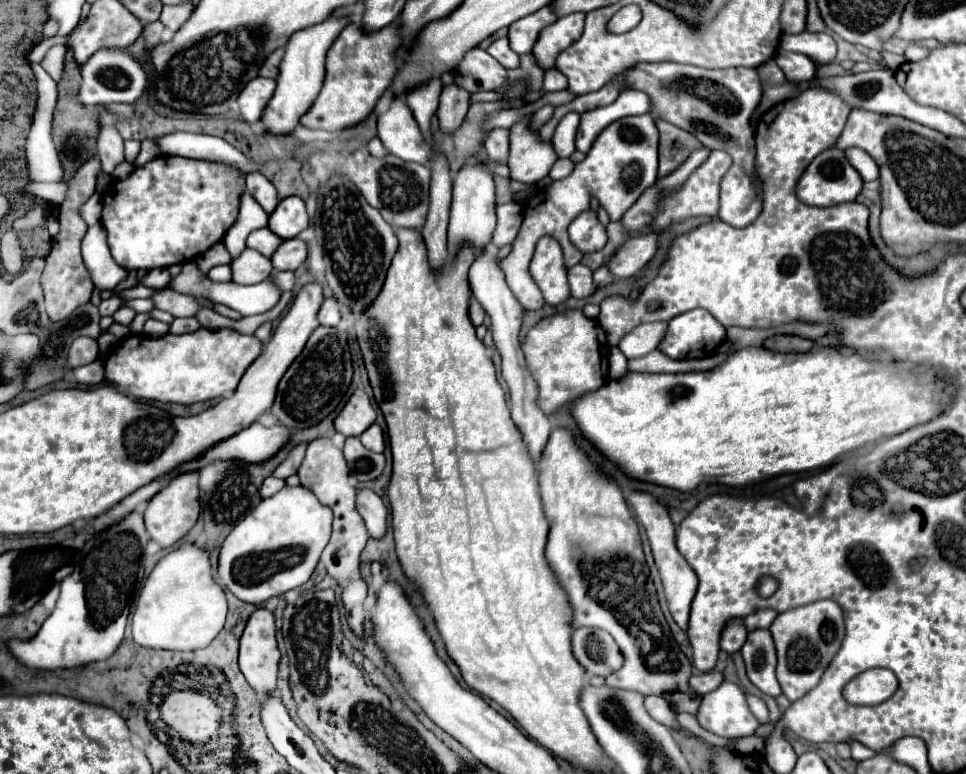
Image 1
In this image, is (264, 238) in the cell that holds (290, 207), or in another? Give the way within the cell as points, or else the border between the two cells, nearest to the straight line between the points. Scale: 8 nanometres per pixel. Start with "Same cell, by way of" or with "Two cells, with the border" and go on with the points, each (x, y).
Two cells, with the border (267, 226), (270, 228), (270, 231), (273, 231), (276, 235), (278, 235), (279, 238), (282, 238), (283, 240)

